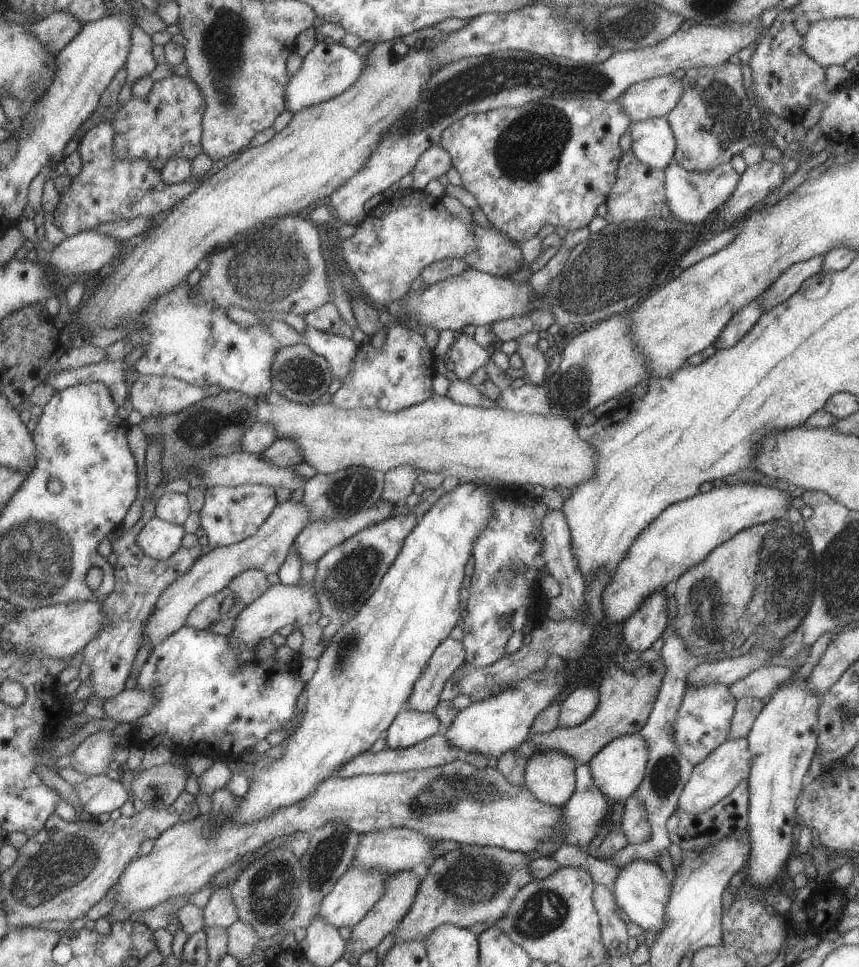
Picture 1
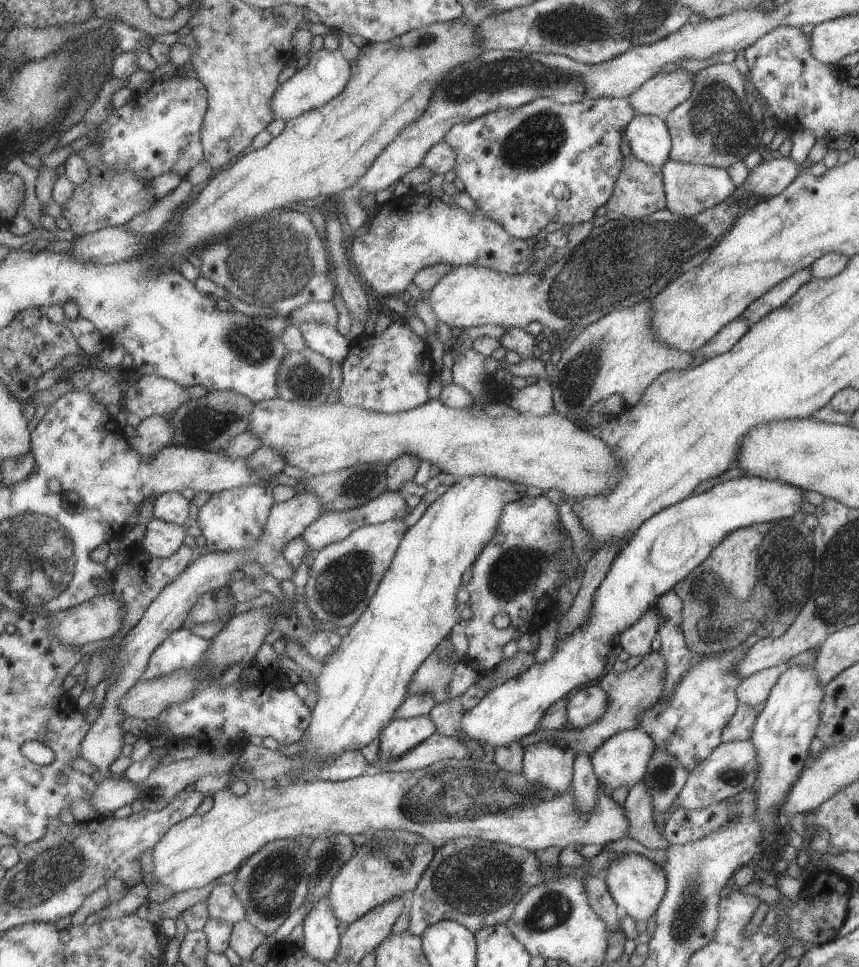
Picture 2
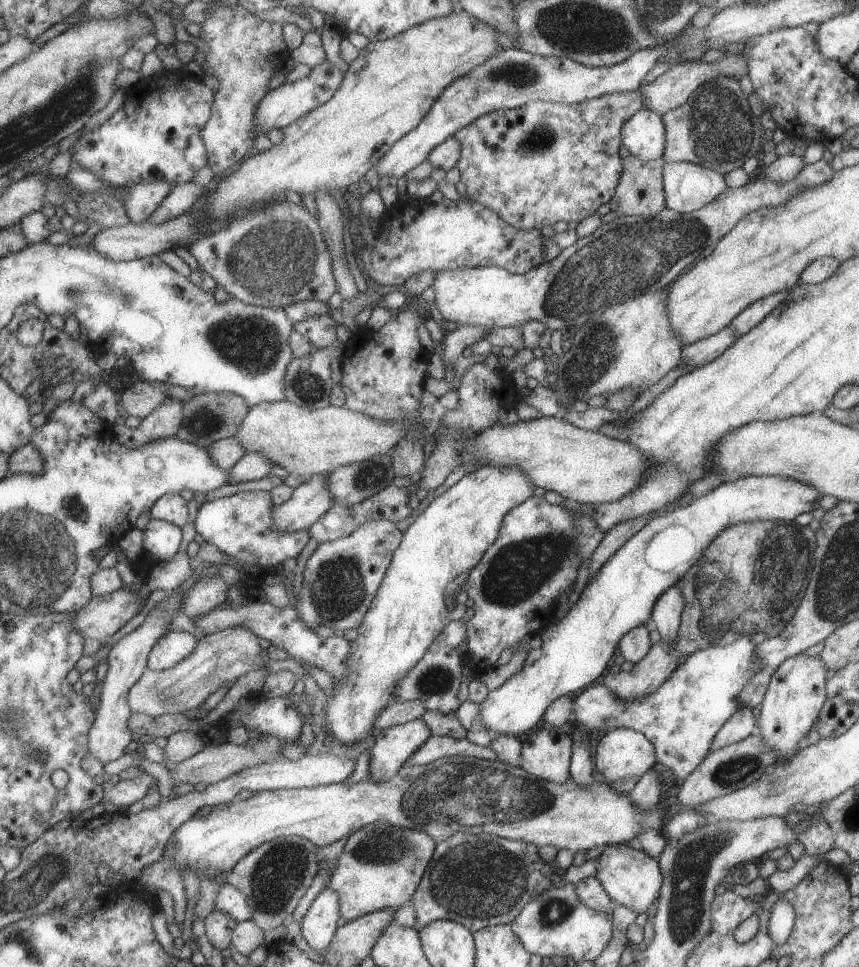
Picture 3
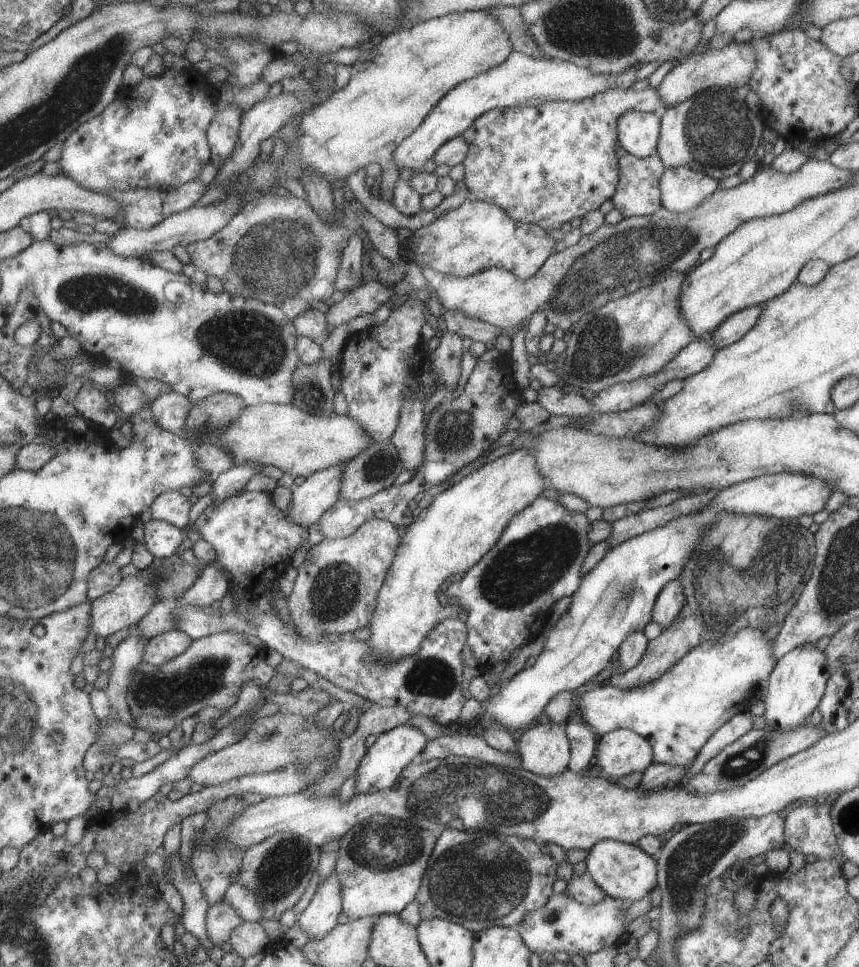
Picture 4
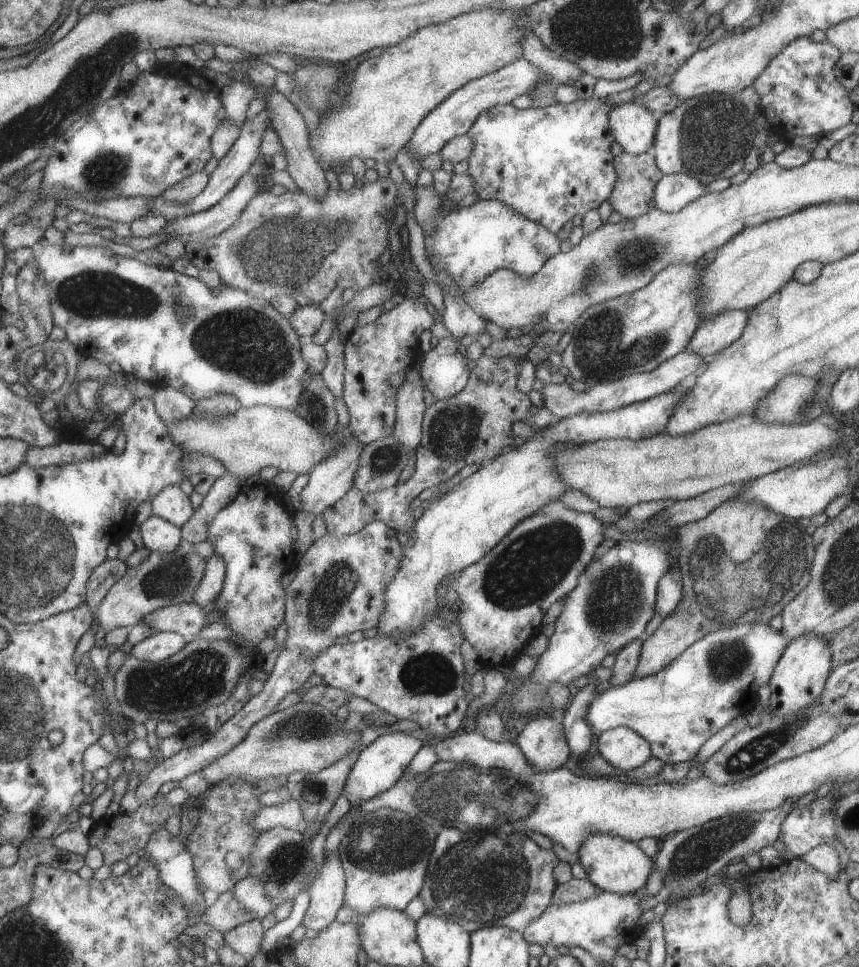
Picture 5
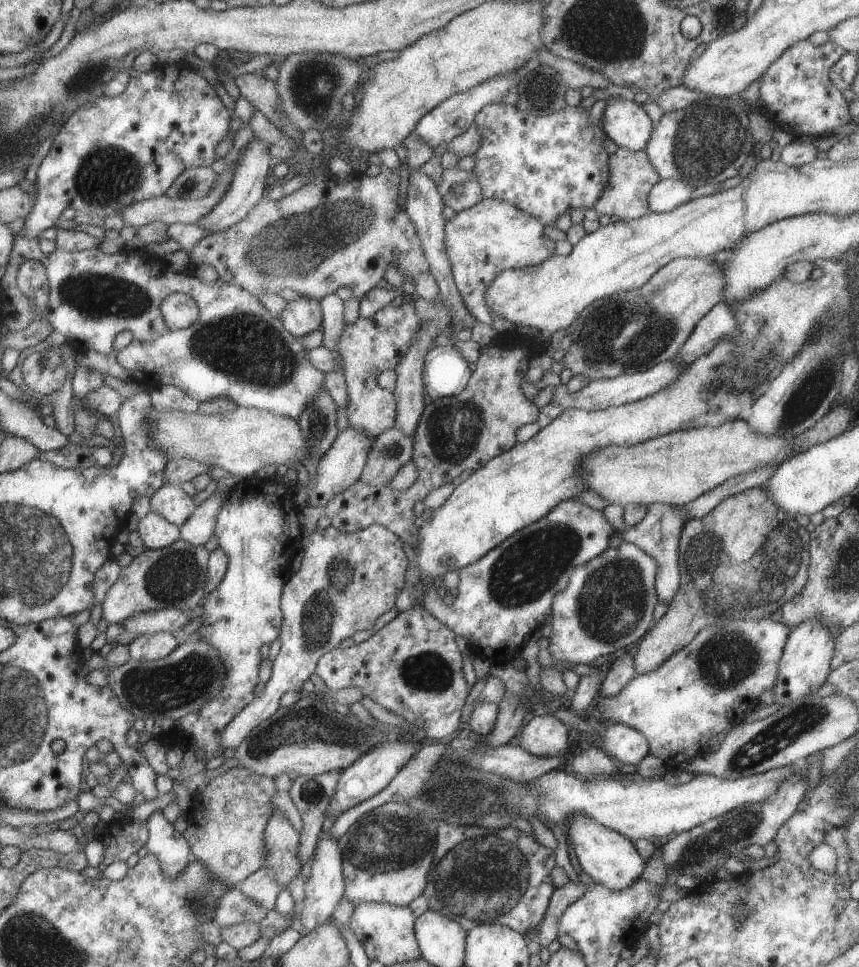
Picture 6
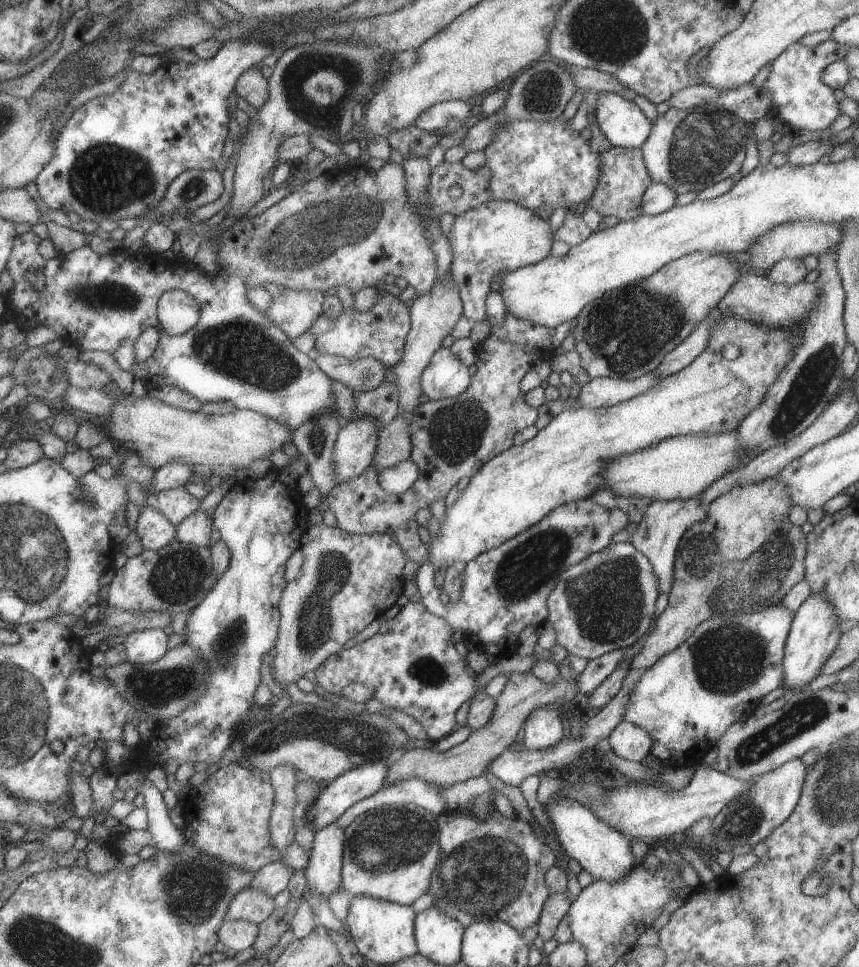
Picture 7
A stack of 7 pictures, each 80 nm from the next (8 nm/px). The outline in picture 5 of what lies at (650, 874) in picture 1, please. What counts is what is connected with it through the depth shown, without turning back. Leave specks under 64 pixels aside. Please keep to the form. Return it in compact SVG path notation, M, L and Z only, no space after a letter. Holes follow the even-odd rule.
M605 833L588 834L578 848L578 862L581 864L586 879L597 889L630 895L641 890L647 875L653 869L653 860L646 857L636 843L617 835Z

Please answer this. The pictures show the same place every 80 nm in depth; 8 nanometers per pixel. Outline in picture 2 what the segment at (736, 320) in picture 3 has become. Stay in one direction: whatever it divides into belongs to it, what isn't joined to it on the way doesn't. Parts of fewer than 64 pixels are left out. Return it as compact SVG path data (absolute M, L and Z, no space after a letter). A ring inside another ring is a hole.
M808 267L792 273L775 286L772 286L765 294L754 300L740 314L747 326L755 324L762 316L771 312L774 308L779 308L804 282L811 279Z

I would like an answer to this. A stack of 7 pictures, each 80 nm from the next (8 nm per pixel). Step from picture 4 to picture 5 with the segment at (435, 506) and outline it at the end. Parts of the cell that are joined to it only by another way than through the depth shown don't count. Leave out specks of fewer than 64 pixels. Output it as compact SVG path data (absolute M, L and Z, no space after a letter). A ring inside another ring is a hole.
M667 391L610 411L581 411L554 419L552 424L523 444L498 454L489 464L481 465L431 503L427 510L417 512L414 530L409 534L408 542L402 546L398 571L384 592L385 610L380 614L377 633L394 639L402 639L412 633L426 616L436 615L435 589L445 576L477 562L519 521L533 516L545 504L571 490L556 471L552 459L556 449L562 445L579 447L600 440L636 441L659 435L664 432L682 396L681 393Z

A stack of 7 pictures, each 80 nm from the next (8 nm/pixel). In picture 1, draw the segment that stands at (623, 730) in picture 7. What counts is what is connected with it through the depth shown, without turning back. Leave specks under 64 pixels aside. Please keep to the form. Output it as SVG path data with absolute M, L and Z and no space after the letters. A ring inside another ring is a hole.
M633 733L610 740L587 763L598 791L601 792L605 800L616 801L620 798L625 800L629 793L635 792L643 778L647 759L648 748L645 740L639 733Z

